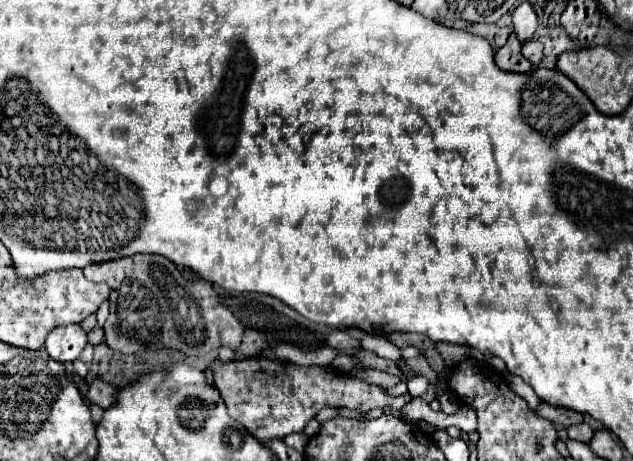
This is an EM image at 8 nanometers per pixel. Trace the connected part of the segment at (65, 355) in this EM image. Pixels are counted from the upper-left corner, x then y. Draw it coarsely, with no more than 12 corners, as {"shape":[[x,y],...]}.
{"shape":[[79,324],[53,328],[45,340],[59,362],[79,358],[87,332]]}

